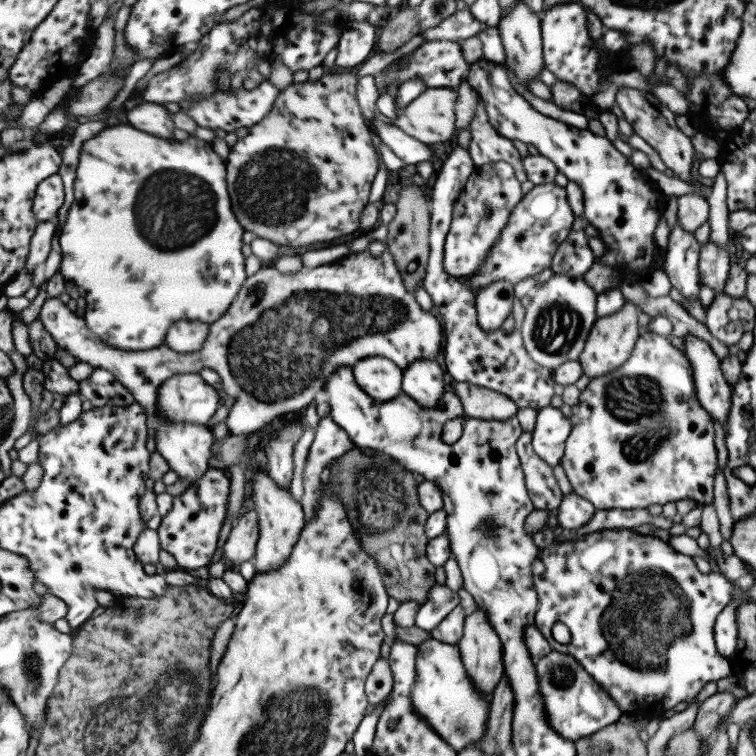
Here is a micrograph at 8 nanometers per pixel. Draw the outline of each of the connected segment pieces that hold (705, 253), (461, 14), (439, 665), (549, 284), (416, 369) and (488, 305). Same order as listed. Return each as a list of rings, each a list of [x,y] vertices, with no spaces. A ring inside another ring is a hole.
[[[712,240],[702,245],[699,256],[699,275],[702,284],[714,289],[715,296],[724,293],[724,287],[731,266],[730,254],[720,250]]]
[[[464,9],[444,20],[441,25],[426,29],[422,33],[428,42],[434,42],[435,40],[463,41],[467,38],[479,36],[484,29],[490,27],[492,26],[480,22],[473,15],[471,9]]]
[[[432,638],[418,650],[418,680],[412,693],[415,709],[459,752],[472,745],[482,746],[488,733],[493,702],[468,674],[461,647]]]
[[[554,272],[553,277],[532,294],[533,302],[526,308],[526,317],[521,328],[525,343],[532,358],[541,365],[558,369],[566,361],[576,360],[581,356],[596,320],[596,293],[584,278],[571,277]]]
[[[419,360],[405,370],[403,387],[424,408],[434,408],[446,395],[446,365],[436,360]]]
[[[497,280],[477,295],[477,307],[481,325],[487,331],[504,326],[516,304],[516,285],[509,280]]]

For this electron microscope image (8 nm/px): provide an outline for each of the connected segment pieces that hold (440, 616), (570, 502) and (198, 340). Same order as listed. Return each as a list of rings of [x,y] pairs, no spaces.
[[[438,583],[431,590],[430,600],[422,606],[417,617],[417,626],[433,632],[440,624],[460,606],[459,591],[454,591],[446,584]]]
[[[574,491],[563,495],[557,508],[556,525],[558,529],[577,529],[583,527],[595,513],[595,506]]]
[[[186,319],[175,322],[167,336],[166,344],[181,353],[202,350],[210,334],[211,325],[201,320]]]

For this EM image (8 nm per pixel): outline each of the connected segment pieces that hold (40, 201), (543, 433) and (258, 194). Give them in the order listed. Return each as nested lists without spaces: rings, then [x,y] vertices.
[[[58,173],[48,178],[39,188],[39,194],[35,199],[35,213],[39,222],[56,221],[58,212],[66,204],[66,188],[64,180]]]
[[[550,405],[539,411],[533,443],[536,452],[551,466],[560,465],[571,429],[570,419],[555,406]]]
[[[325,72],[317,81],[307,80],[282,89],[271,114],[231,148],[228,181],[232,203],[247,230],[290,248],[332,242],[346,234],[361,233],[372,186],[380,174],[380,156],[364,118],[359,79],[355,72]]]

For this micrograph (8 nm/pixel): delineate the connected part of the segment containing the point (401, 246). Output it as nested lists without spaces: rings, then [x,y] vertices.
[[[405,184],[401,193],[401,198],[397,202],[399,213],[396,218],[388,224],[389,234],[386,243],[390,251],[396,255],[396,263],[400,267],[400,272],[407,282],[408,290],[412,293],[420,286],[425,286],[425,280],[429,273],[429,263],[431,260],[431,228],[433,225],[432,201],[428,201],[428,196],[424,194],[422,186],[418,184]]]

